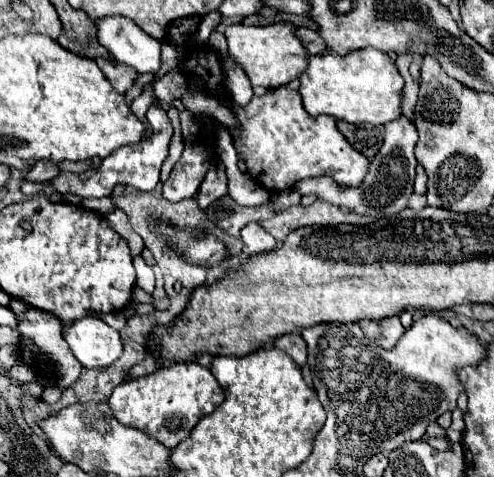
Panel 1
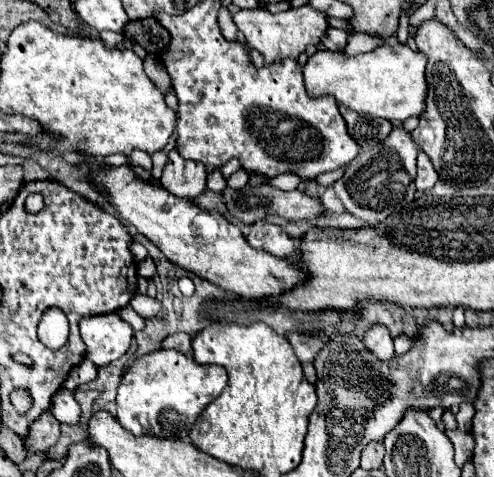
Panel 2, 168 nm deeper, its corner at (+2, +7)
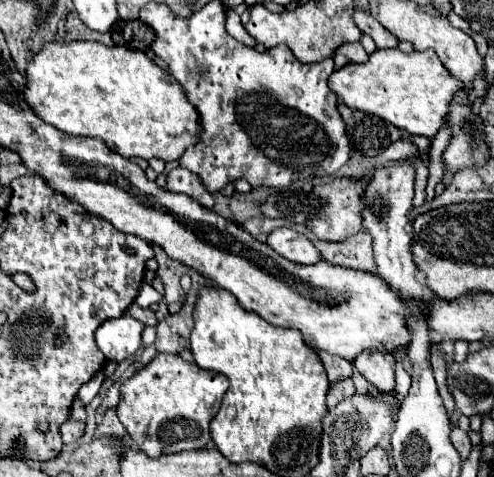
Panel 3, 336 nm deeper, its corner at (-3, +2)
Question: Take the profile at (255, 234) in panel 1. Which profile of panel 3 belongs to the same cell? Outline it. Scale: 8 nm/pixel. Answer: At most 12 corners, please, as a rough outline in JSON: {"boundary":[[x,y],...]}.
{"boundary":[[275,229],[267,243],[297,265],[315,265],[321,253],[305,235]]}

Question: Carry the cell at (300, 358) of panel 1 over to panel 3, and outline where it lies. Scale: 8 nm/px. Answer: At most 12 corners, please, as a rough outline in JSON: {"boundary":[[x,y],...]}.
{"boundary":[[319,353],[331,383],[353,377],[351,361]]}

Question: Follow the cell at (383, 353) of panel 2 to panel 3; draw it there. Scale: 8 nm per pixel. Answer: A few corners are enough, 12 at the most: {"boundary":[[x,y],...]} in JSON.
{"boundary":[[361,353],[355,369],[375,393],[395,387],[395,359],[385,353]]}

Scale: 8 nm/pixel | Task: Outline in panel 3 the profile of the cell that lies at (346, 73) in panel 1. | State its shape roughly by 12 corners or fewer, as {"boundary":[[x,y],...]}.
{"boundary":[[377,49],[329,87],[433,139],[463,83],[433,49]]}

